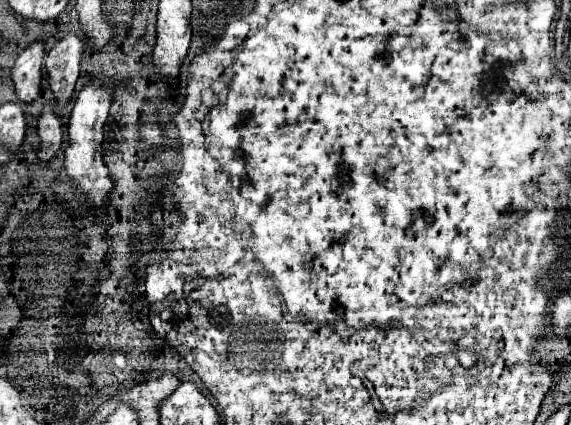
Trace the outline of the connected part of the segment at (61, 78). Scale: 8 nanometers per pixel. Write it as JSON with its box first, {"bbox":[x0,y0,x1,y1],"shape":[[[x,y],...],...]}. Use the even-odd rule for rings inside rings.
{"bbox":[45,35,83,105],"shape":[[[75,35],[63,37],[45,57],[49,85],[57,103],[65,105],[73,97],[73,89],[79,77],[83,41]]]}

